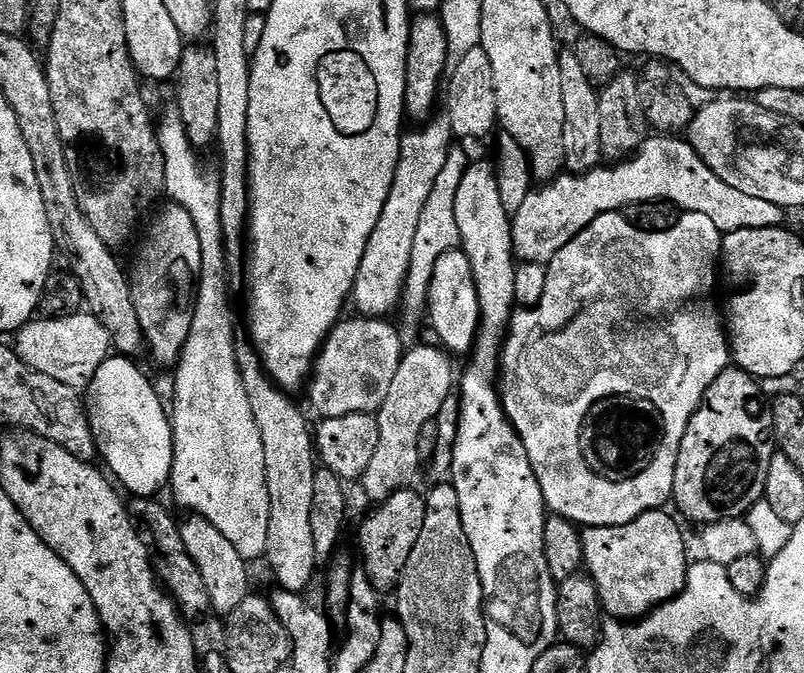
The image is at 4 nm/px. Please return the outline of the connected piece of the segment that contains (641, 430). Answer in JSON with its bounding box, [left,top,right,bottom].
[580,396,662,484]

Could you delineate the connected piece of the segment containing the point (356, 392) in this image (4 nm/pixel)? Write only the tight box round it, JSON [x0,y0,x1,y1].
[306,318,406,420]

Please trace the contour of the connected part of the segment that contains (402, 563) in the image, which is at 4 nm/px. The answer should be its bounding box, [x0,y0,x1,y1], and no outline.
[360,490,428,593]

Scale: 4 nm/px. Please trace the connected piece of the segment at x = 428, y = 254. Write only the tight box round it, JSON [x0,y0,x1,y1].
[402,146,470,320]

